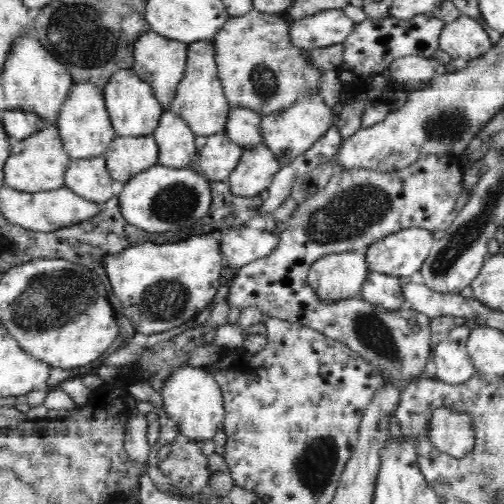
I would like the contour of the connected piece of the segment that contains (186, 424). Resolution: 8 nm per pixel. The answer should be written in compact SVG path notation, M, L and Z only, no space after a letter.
M191 365L178 368L164 384L162 388L162 398L164 398L164 408L166 414L170 414L170 418L178 424L180 433L189 439L197 442L212 440L218 432L218 428L222 426L224 420L224 401L222 391L208 372L200 367L192 367Z

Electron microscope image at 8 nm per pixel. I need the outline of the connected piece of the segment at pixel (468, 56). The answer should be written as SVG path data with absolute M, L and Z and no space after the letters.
M460 15L441 30L439 48L458 63L478 59L492 47L488 32L469 16Z

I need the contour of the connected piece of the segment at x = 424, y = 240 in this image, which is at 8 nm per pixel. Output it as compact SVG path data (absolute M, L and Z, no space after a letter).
M408 228L378 240L364 251L369 270L400 277L419 273L436 244L433 233L420 228Z

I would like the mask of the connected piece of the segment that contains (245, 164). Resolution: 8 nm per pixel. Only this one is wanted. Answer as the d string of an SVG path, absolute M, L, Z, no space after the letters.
M258 144L252 148L246 148L241 156L240 163L234 168L231 176L227 179L230 191L239 196L257 196L266 193L274 176L281 169L280 162L274 152L266 144Z

